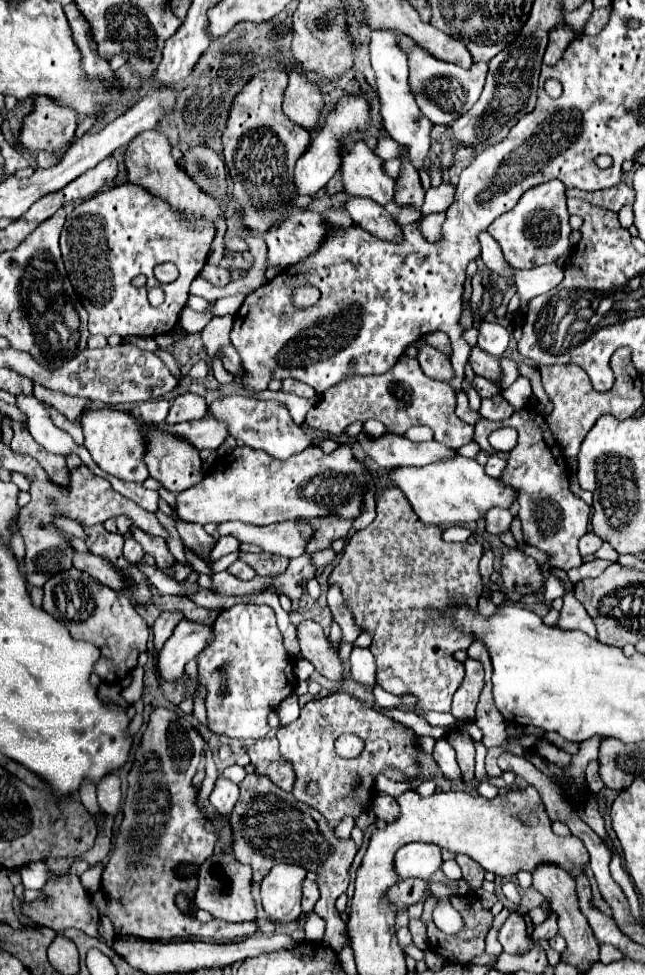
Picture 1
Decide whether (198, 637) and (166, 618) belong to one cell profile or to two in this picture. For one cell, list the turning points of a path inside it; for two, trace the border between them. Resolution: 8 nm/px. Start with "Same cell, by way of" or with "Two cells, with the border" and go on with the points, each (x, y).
Two cells, with the border (158, 652), (162, 650), (166, 641), (172, 636), (176, 625), (183, 618)

